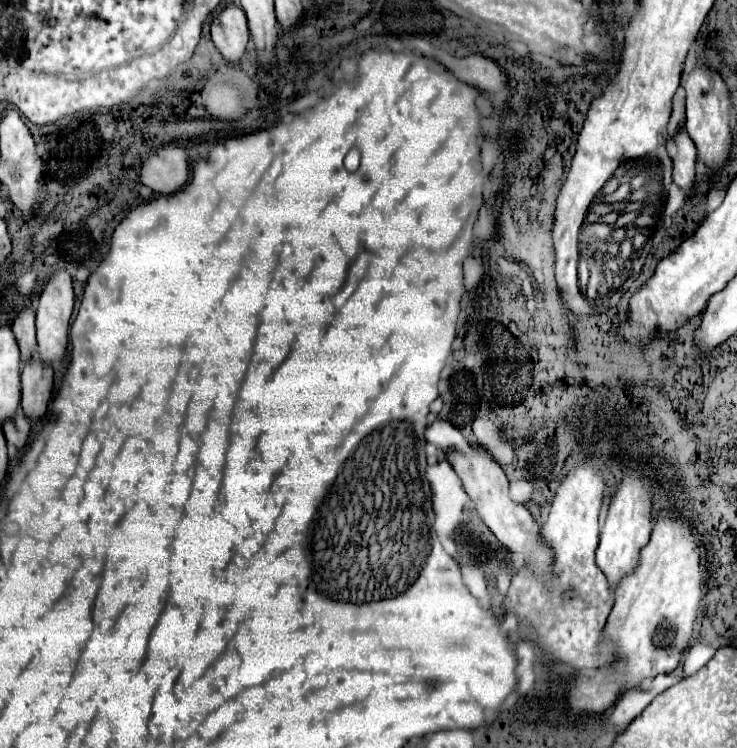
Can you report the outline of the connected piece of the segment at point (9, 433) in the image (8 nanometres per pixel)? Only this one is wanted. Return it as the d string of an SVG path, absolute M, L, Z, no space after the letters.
M18 412L12 422L4 424L2 432L4 432L6 440L16 446L16 450L24 450L28 434L30 434L30 422L26 420L26 416L22 412Z

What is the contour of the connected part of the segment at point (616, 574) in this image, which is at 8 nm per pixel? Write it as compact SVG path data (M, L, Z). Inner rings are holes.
M626 476L610 502L610 510L600 534L600 546L596 552L596 564L604 572L612 592L616 590L616 584L620 584L622 576L628 576L636 570L640 550L648 544L652 532L650 512L652 512L652 492L648 480Z

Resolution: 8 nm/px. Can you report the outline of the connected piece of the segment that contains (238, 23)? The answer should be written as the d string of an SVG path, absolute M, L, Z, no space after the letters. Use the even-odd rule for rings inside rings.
M230 2L226 6L226 10L222 10L212 20L212 42L218 48L218 52L228 62L234 64L244 56L248 38L250 38L250 34L248 34L248 26L246 26L246 16L238 4Z

